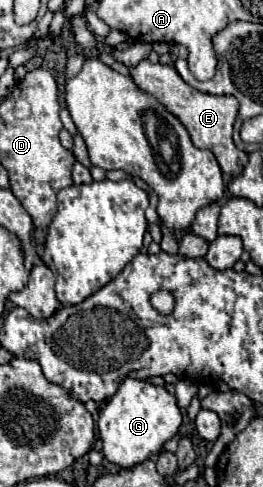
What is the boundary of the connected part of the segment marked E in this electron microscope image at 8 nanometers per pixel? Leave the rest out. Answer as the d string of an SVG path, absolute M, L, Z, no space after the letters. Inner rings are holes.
M149 59L139 61L135 67L129 67L129 75L133 79L133 83L153 95L167 111L171 111L189 131L191 141L195 143L195 147L199 149L209 149L213 151L213 155L217 157L223 173L227 175L237 175L241 165L247 163L247 153L239 151L231 139L233 133L233 123L237 117L237 109L239 109L239 101L233 95L207 95L201 93L193 87L189 87L177 73L177 69L173 65L161 65L161 63L151 63Z

